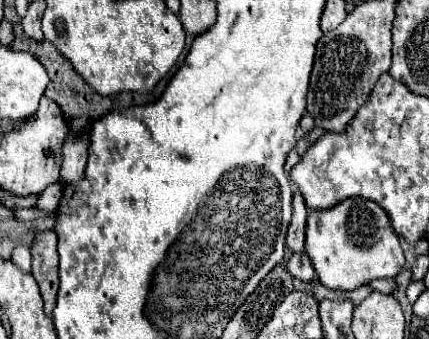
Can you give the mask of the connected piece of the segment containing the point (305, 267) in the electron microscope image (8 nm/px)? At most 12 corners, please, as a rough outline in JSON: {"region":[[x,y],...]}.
{"region":[[293,254],[285,262],[291,278],[313,280],[315,270],[305,254]]}

